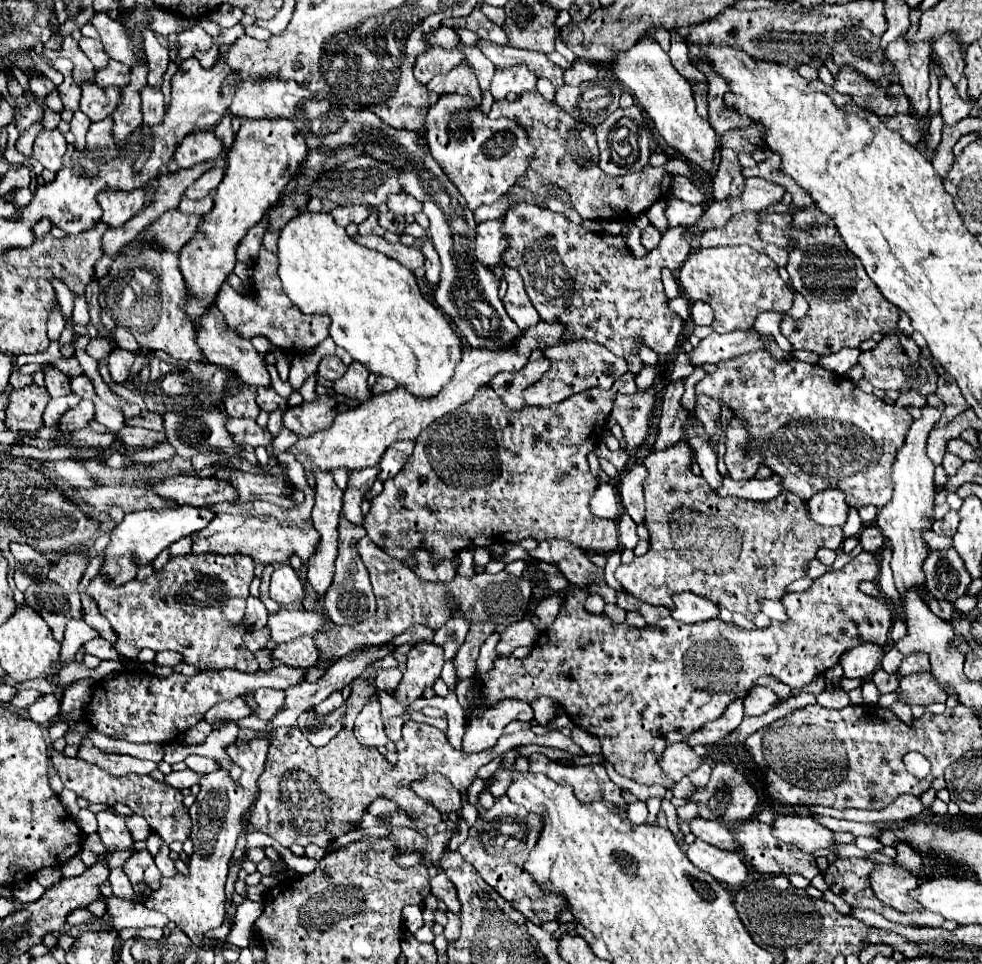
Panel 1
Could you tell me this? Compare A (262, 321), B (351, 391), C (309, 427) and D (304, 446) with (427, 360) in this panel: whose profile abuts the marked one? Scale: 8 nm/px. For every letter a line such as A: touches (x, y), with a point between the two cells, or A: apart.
A: touches (295, 304)
B: touches (363, 365)
C: apart
D: touches (444, 383)

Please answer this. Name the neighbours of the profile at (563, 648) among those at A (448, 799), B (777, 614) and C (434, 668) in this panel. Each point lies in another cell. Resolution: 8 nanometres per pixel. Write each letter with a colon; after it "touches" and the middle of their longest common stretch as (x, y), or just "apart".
A: apart
B: touches (785, 613)
C: apart

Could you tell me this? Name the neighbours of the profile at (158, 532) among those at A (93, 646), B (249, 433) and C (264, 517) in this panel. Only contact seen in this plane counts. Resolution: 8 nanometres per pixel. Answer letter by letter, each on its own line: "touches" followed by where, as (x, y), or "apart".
A: apart
B: apart
C: touches (207, 524)

